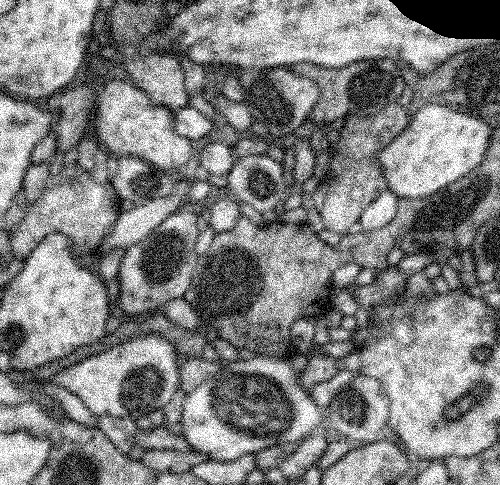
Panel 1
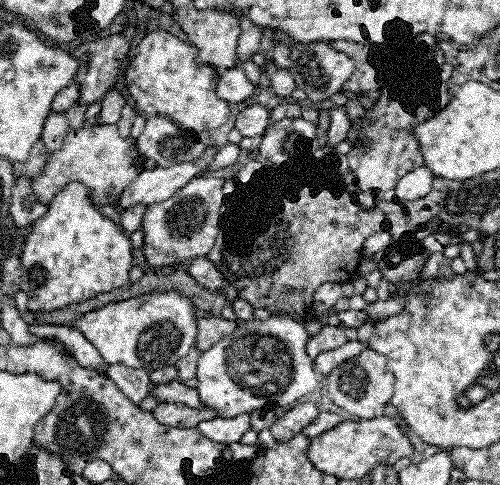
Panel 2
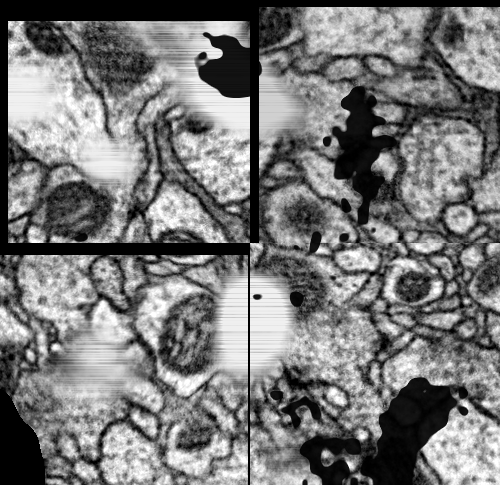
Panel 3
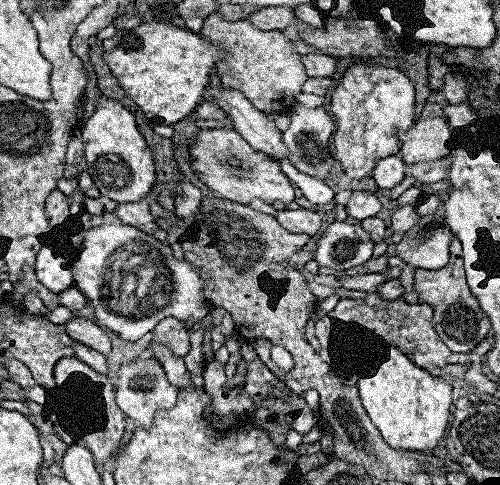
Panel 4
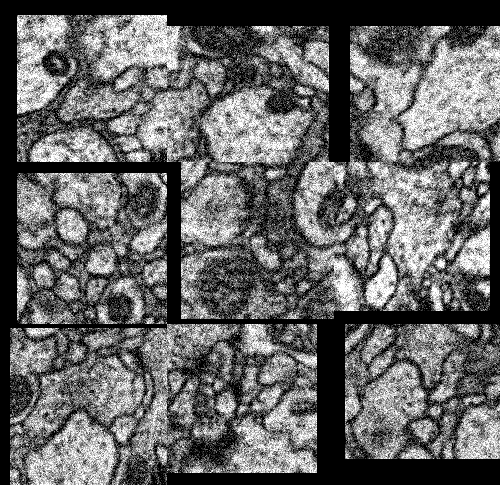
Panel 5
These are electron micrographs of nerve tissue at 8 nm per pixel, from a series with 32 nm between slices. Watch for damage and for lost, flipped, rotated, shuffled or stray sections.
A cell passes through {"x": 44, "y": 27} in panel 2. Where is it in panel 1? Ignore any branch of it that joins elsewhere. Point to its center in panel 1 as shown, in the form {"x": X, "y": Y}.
{"x": 36, "y": 49}

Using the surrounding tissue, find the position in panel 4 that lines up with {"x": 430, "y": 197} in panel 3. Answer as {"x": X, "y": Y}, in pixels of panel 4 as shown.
{"x": 363, "y": 154}

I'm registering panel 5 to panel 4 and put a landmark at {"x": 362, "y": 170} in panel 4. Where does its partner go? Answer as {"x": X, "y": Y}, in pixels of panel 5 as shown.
{"x": 98, "y": 221}

